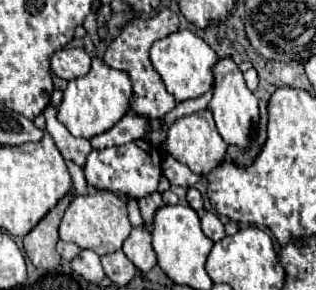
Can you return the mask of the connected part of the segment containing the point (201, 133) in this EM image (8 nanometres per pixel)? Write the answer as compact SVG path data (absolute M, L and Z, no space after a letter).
M208 111L192 113L182 119L176 119L174 125L168 127L168 139L164 141L164 147L176 161L180 161L182 165L188 165L190 171L196 175L208 175L210 171L214 171L224 161L224 155L228 149L224 139L220 139L220 135L216 135L216 127L212 123L212 113L208 113Z

